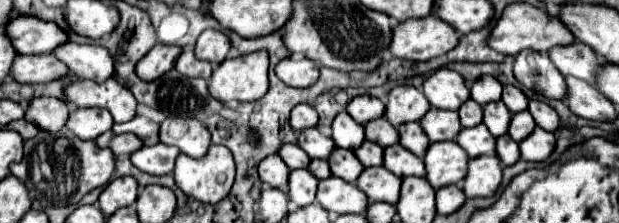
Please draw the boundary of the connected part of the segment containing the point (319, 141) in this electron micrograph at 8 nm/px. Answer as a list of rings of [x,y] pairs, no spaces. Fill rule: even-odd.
[[[306,128],[298,136],[298,146],[310,156],[310,158],[328,158],[330,150],[334,150],[334,140],[326,138],[318,132],[318,128]]]

